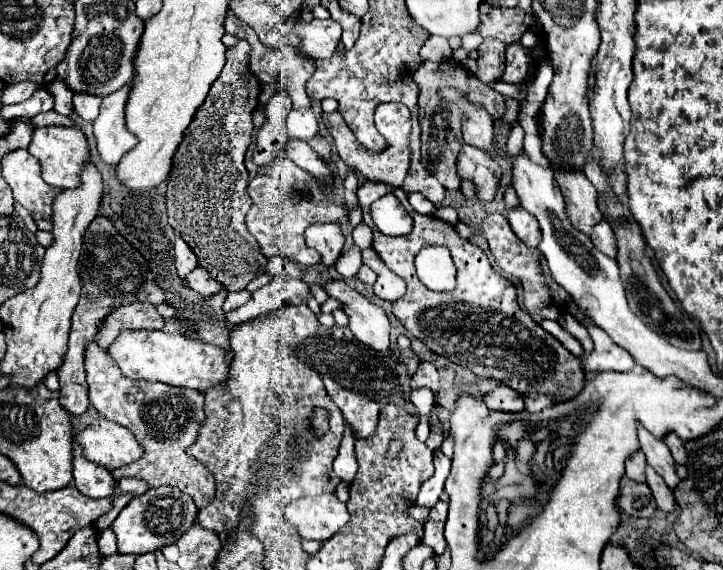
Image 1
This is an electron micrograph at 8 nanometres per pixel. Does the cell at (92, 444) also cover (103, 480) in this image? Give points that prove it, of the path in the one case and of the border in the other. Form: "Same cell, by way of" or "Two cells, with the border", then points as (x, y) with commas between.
Two cells, with the border (75, 441), (82, 447), (82, 454), (85, 459), (103, 465), (103, 467), (112, 472)

